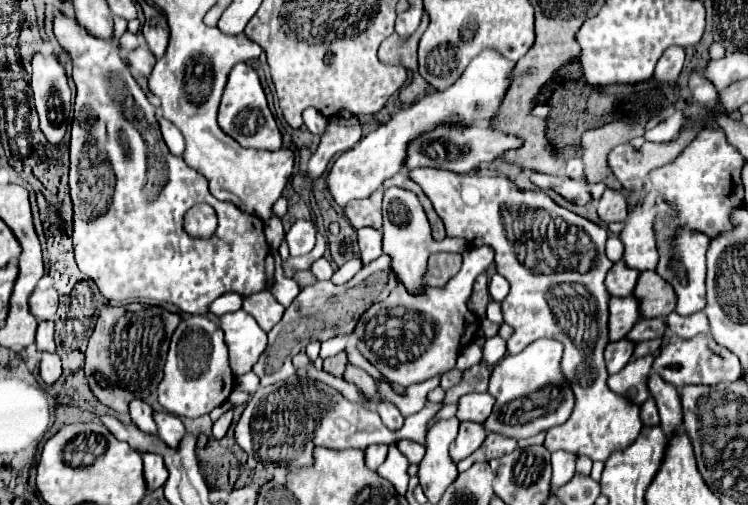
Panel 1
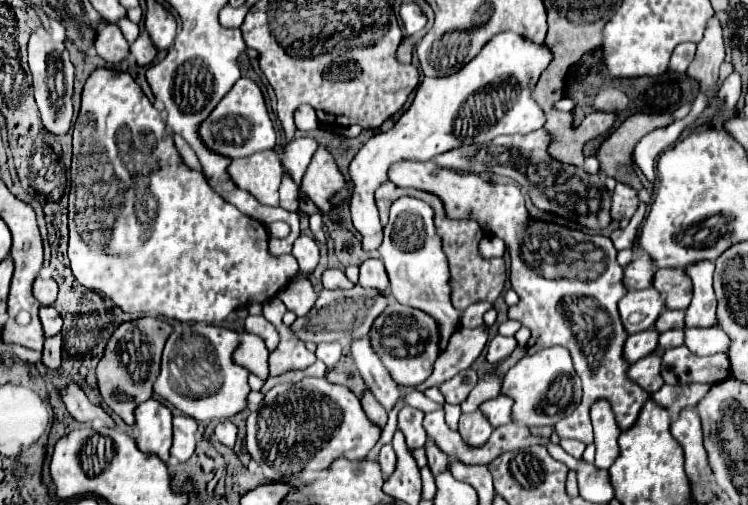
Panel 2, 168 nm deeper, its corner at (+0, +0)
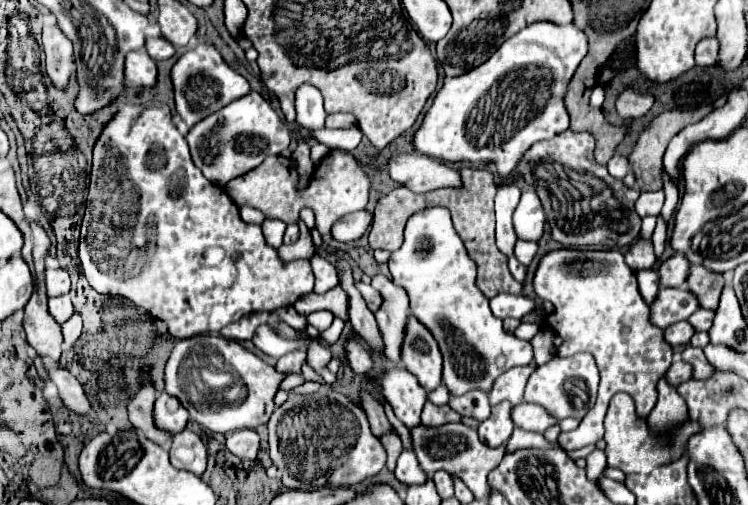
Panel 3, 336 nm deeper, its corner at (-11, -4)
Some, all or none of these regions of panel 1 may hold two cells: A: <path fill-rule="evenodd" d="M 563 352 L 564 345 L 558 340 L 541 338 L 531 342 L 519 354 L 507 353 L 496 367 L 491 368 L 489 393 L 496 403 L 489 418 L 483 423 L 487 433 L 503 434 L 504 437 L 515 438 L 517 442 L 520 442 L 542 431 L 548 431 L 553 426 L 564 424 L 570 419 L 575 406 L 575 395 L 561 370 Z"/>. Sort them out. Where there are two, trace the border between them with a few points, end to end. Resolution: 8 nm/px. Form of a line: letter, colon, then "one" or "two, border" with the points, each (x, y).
A: one

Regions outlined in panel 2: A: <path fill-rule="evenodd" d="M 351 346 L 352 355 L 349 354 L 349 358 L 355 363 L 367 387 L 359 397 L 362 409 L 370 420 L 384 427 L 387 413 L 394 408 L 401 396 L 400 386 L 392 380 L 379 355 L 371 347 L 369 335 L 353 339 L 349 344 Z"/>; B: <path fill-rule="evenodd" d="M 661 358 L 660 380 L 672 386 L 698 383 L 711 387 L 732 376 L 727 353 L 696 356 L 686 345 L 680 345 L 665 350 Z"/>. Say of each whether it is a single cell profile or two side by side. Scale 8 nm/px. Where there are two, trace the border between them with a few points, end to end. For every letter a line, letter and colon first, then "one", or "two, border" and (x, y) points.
A: two, border (367, 388), (375, 397), (375, 400), (387, 412)
B: one

